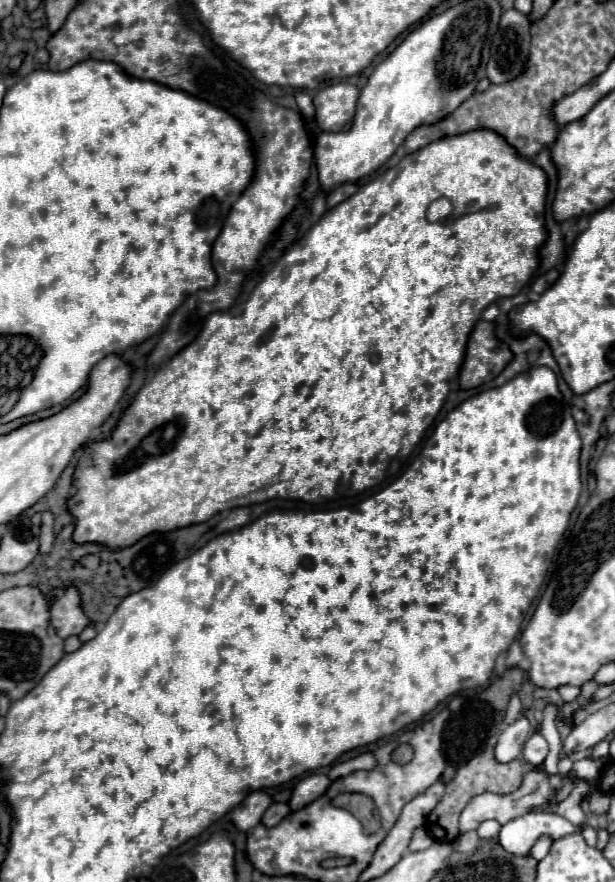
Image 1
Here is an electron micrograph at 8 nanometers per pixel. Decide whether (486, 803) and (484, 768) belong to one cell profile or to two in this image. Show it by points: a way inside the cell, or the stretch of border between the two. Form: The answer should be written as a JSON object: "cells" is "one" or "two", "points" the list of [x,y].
{"cells":"two","points":[[460,833],[458,827],[461,812],[463,812],[465,806],[475,796],[486,793],[505,795],[516,792],[522,786],[526,771]]}

